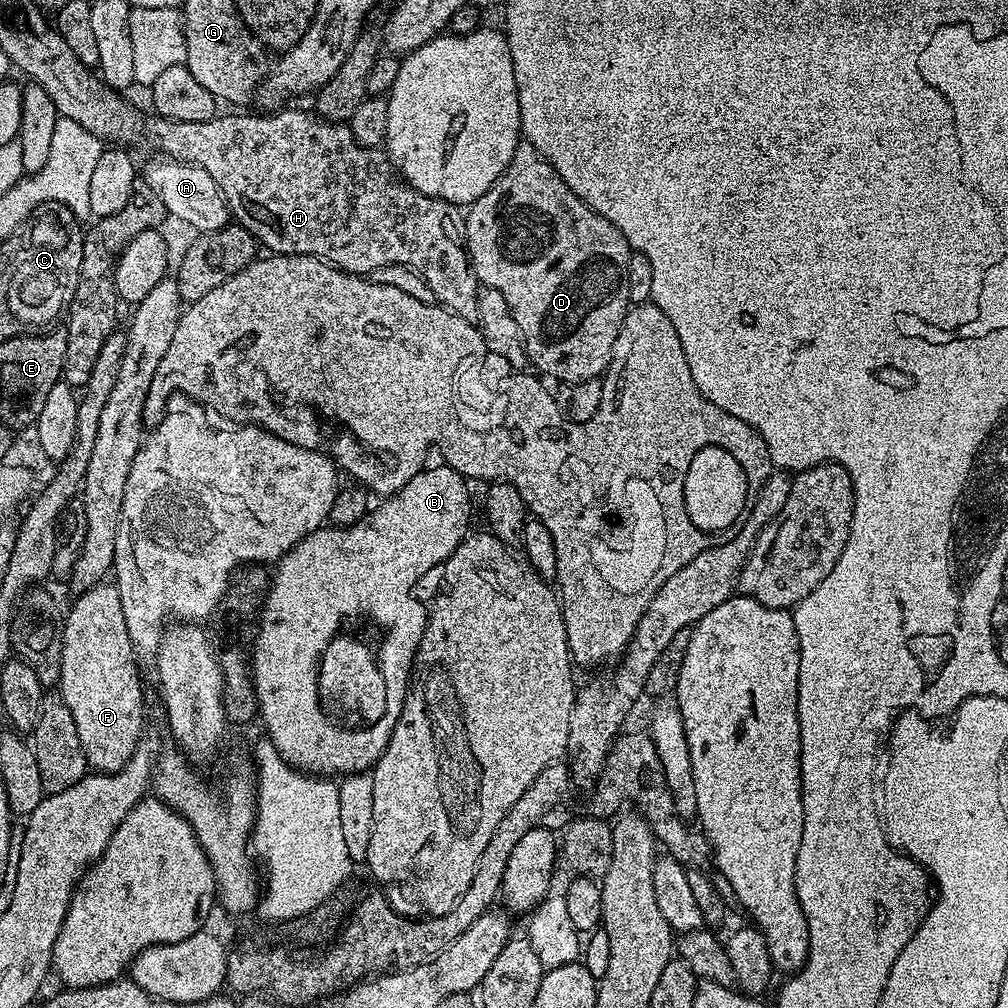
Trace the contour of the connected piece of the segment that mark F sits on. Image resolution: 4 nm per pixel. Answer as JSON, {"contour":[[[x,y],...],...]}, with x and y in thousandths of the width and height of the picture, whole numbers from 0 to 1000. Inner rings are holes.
{"contour":[[[100,577],[91,583],[78,588],[74,592],[75,596],[71,599],[71,604],[66,604],[63,612],[63,628],[62,629],[62,669],[60,670],[60,678],[58,686],[64,694],[65,700],[72,710],[73,720],[77,724],[77,733],[80,737],[81,748],[84,750],[86,761],[91,766],[120,766],[125,760],[125,756],[129,756],[129,752],[133,748],[133,744],[141,736],[139,730],[143,726],[143,688],[139,685],[139,669],[135,665],[136,648],[133,646],[129,637],[129,629],[125,625],[125,613],[121,613],[121,593],[117,589],[114,578]]]}

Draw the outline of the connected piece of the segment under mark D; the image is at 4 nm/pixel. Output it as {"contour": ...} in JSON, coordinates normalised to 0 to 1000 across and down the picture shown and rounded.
{"contour":[[[523,141],[513,142],[510,157],[504,159],[502,169],[494,177],[494,181],[490,181],[486,185],[486,188],[482,188],[478,192],[478,196],[467,199],[465,206],[468,207],[465,208],[464,214],[462,210],[464,256],[472,270],[473,279],[479,285],[496,289],[498,296],[502,296],[502,304],[506,304],[506,312],[510,315],[510,319],[514,319],[514,327],[520,336],[520,347],[524,351],[527,364],[529,366],[532,364],[533,370],[541,369],[541,371],[536,370],[541,374],[549,373],[552,377],[560,377],[559,379],[589,377],[598,374],[607,357],[607,348],[609,339],[613,335],[613,327],[617,327],[617,319],[625,305],[623,261],[626,260],[628,251],[623,245],[623,237],[600,214],[589,209],[580,198],[573,196],[573,192],[569,192],[569,188],[565,188],[565,185],[562,185],[562,181],[558,181],[558,177],[548,168],[547,161],[542,159],[529,143]]]}

